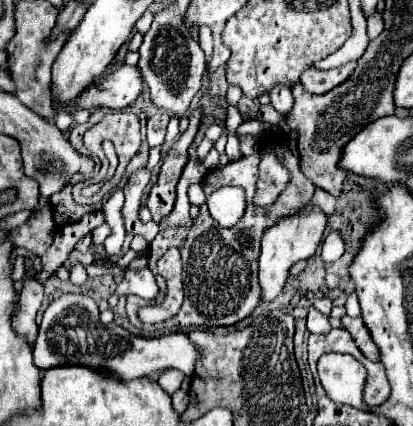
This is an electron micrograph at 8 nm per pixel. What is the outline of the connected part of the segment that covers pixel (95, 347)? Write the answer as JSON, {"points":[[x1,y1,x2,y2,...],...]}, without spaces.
{"points":[[62,294,56,298,38,324,34,342,34,364,40,370,58,366,86,366,92,370,108,370,116,380,134,380,176,368,186,376,194,374,198,350,188,342,186,334,164,334,158,338,140,338,118,324,102,324,98,304,84,294]]}

